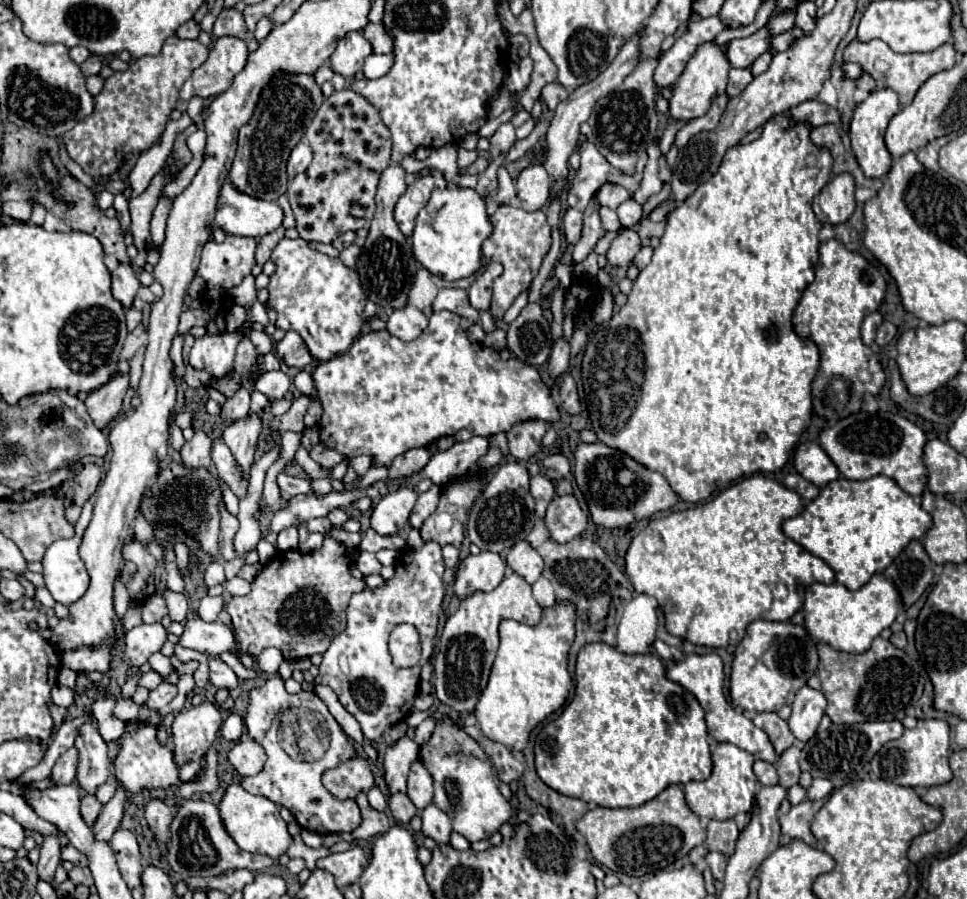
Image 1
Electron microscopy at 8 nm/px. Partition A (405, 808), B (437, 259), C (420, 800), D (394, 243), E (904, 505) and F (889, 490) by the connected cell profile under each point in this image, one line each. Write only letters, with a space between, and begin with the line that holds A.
A
B
C
D
E F

